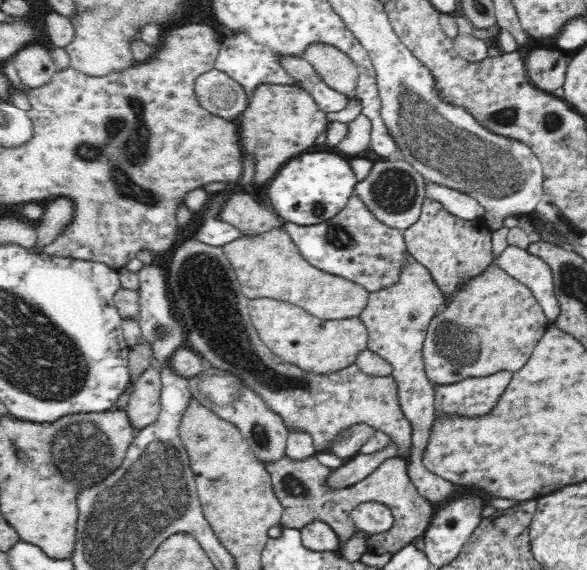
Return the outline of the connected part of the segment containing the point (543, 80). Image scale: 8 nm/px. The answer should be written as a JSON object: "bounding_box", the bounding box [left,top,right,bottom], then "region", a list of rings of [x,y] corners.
{"bounding_box":[526,49,568,95],"region":[[[536,49],[528,55],[526,69],[528,69],[528,81],[536,89],[552,95],[556,89],[564,87],[568,59],[566,55],[552,49]]]}

